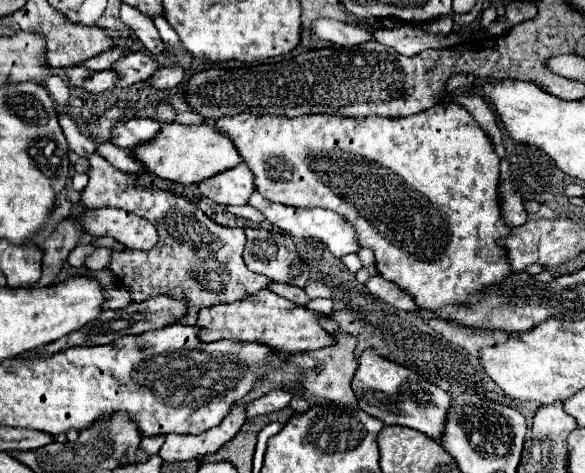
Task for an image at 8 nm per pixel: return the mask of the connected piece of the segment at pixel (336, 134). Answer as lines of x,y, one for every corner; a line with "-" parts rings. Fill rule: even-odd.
440,102
440,104
434,104
432,108
416,114
416,116
408,116
408,118
388,118
388,116
384,116
384,118
382,118
382,116
344,118
344,116
328,116
328,114
310,114
310,116
300,116
300,118
284,118
284,116
268,116
268,114
266,114
266,116
252,116
252,114
246,114
246,112
244,112
244,114
232,116
232,118
228,116
228,118
216,120
216,128
220,128
222,132
226,132
226,134
232,138
232,142
236,144
236,148
238,148
240,156
244,158
246,166
252,170
252,174
254,174
254,178
256,178
256,188
258,188
258,192
260,192
264,198
268,198
268,200
272,200
272,202
286,204
286,206
296,206
296,208
318,208
318,206
320,206
320,208
328,208
328,210
332,210
332,212
336,212
336,214
340,214
340,216
344,216
344,220
348,220
348,224
352,224
352,228
356,228
356,238
360,240
360,246
366,246
366,248
374,250
378,274
380,274
382,278
398,284
404,292
408,292
408,294
414,298
416,306
420,306
420,308
440,310
440,308
444,308
444,306
448,306
448,304
468,304
468,296
470,296
472,292
476,292
476,288
488,288
488,284
498,284
500,280
504,280
504,276
510,276
510,274
512,274
512,268
508,268
508,260
504,260
504,252
500,252
500,248
496,248
496,240
502,240
504,236
508,236
508,232
512,232
512,226
506,224
506,220
504,220
504,216
502,216
502,206
500,206
500,198
498,198
500,158
498,158
498,154
494,152
494,144
492,144
492,140
488,138
488,134
480,128
480,124
472,118
472,114
466,112
466,108
462,108
458,102

